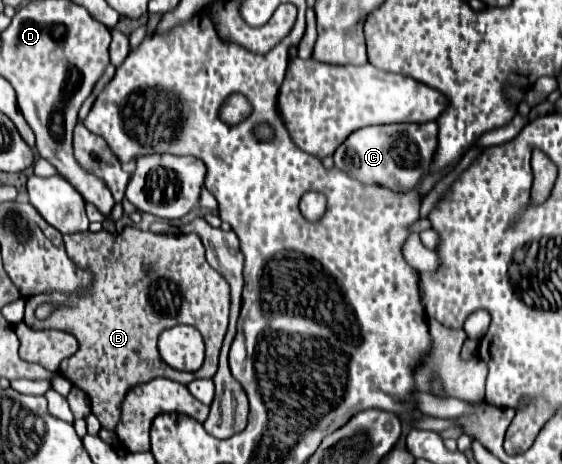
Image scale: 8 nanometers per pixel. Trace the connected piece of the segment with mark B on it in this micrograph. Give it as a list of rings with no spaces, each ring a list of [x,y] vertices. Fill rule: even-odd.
[[[124,228],[120,234],[110,234],[106,230],[100,232],[78,232],[64,236],[66,252],[76,266],[84,266],[96,274],[96,290],[92,290],[92,298],[68,298],[66,294],[38,294],[26,300],[26,316],[24,322],[30,328],[56,328],[70,332],[78,340],[78,352],[66,358],[60,364],[60,374],[68,378],[74,386],[82,388],[88,394],[92,412],[100,420],[100,424],[108,430],[114,430],[122,416],[122,400],[128,390],[144,384],[154,378],[168,378],[180,384],[188,384],[196,378],[212,378],[218,368],[220,346],[228,328],[228,310],[230,310],[230,286],[222,274],[218,274],[204,258],[204,246],[196,234],[180,234],[166,236],[154,232],[142,232],[138,228]],[[144,266],[156,266],[150,274],[144,272]],[[44,302],[56,304],[54,312],[38,320],[34,316],[36,308]],[[176,324],[192,324],[200,330],[206,342],[206,360],[196,372],[180,372],[170,368],[158,354],[158,336],[162,330]]]

